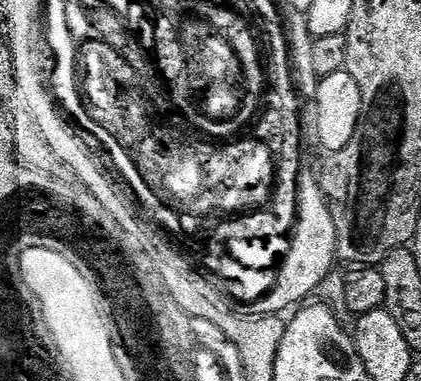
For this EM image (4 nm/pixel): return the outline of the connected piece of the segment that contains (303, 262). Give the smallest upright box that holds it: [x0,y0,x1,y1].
[256,210,337,314]

